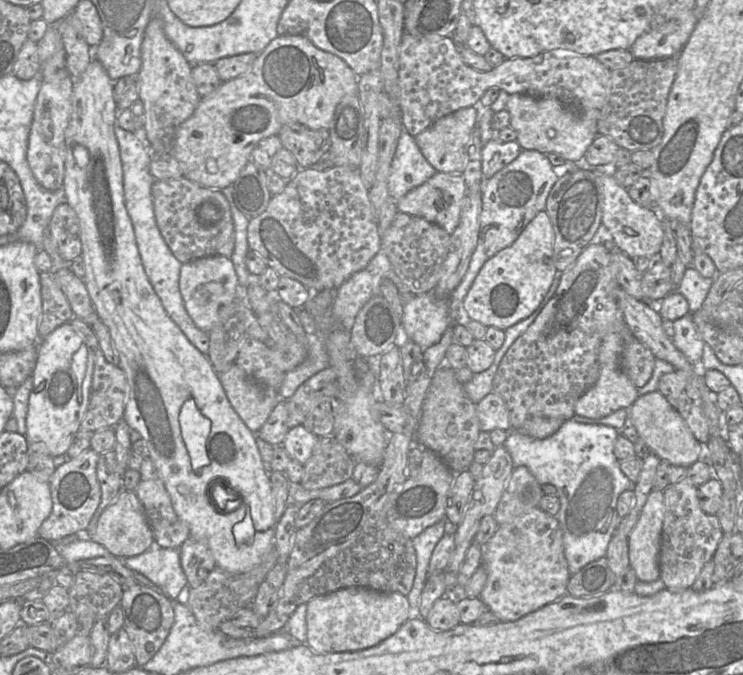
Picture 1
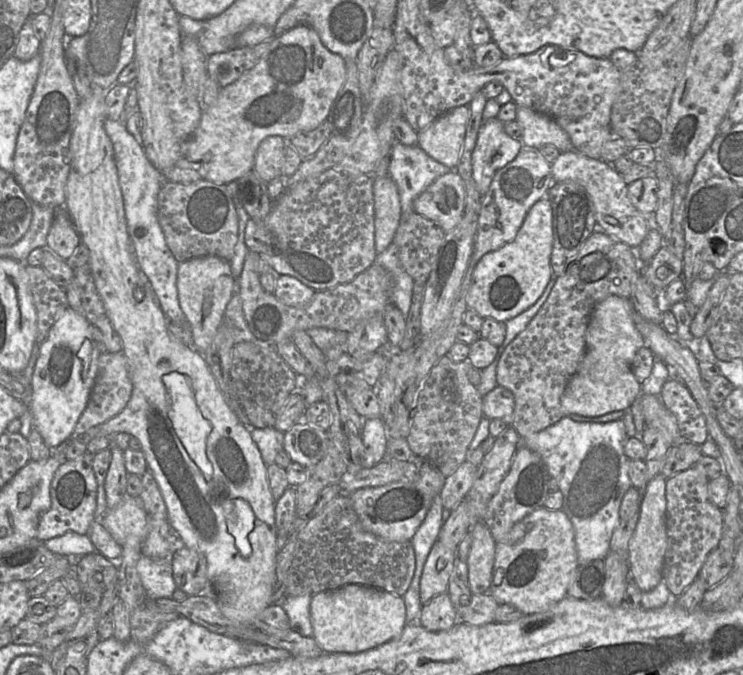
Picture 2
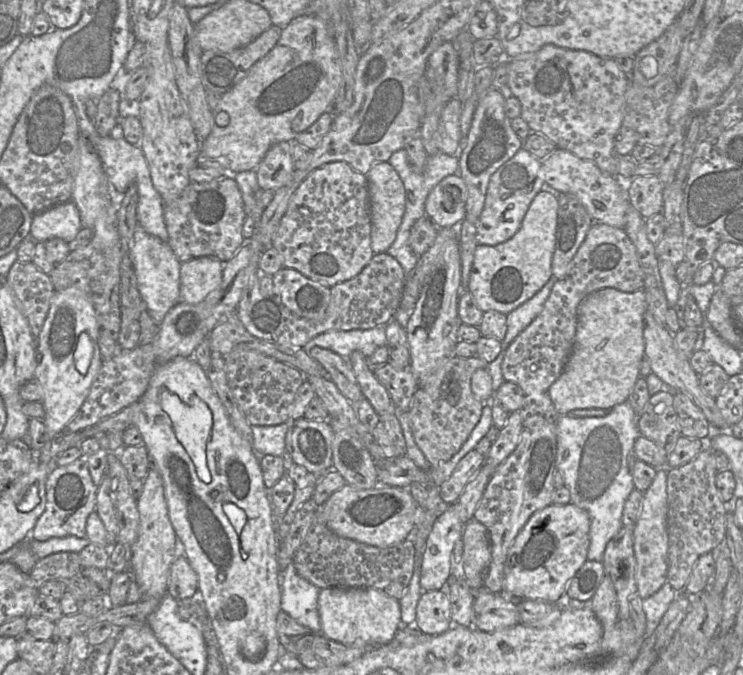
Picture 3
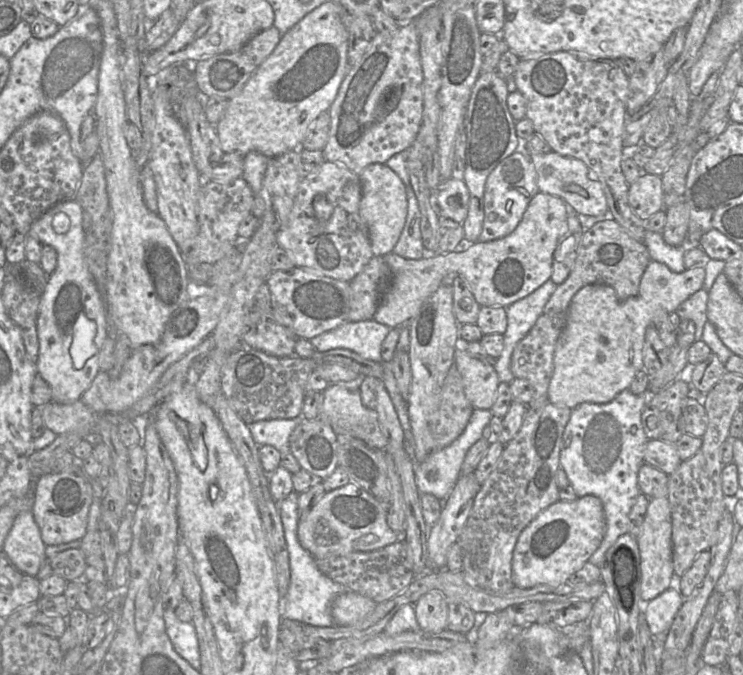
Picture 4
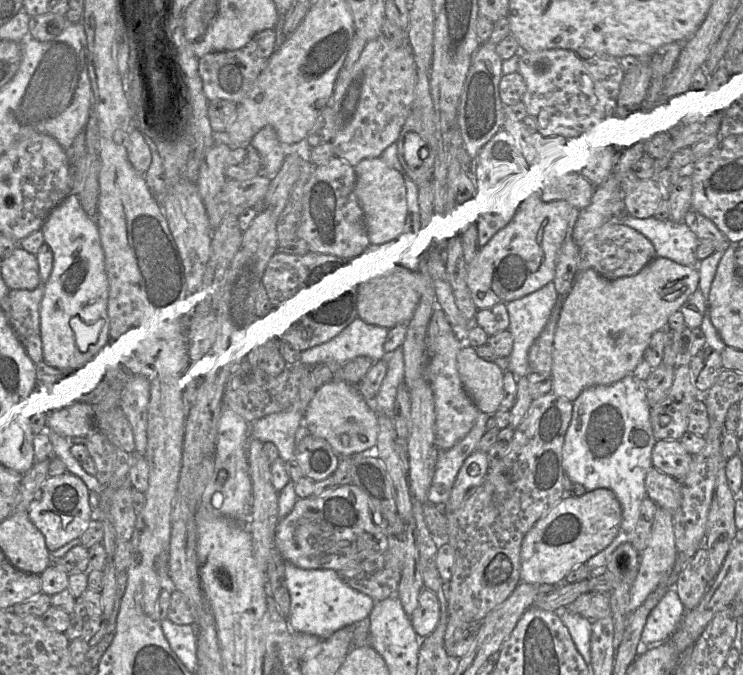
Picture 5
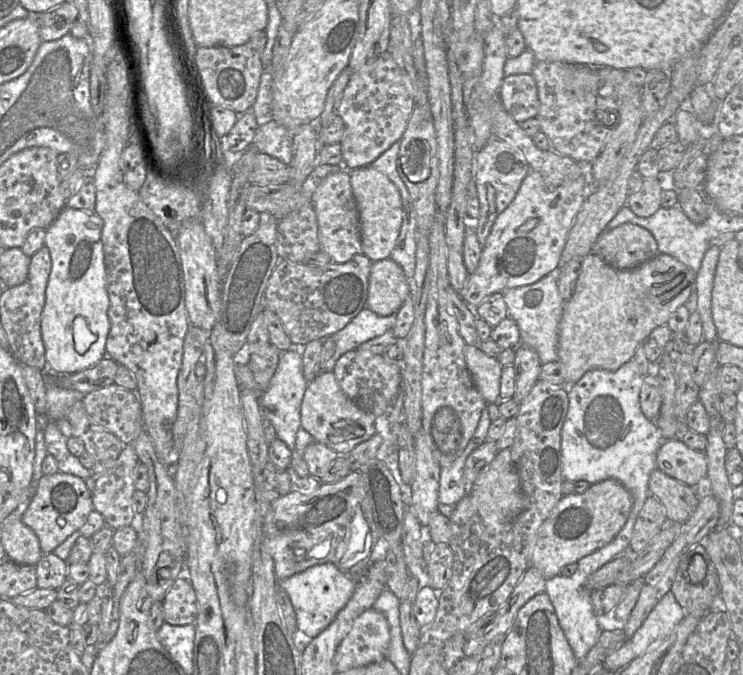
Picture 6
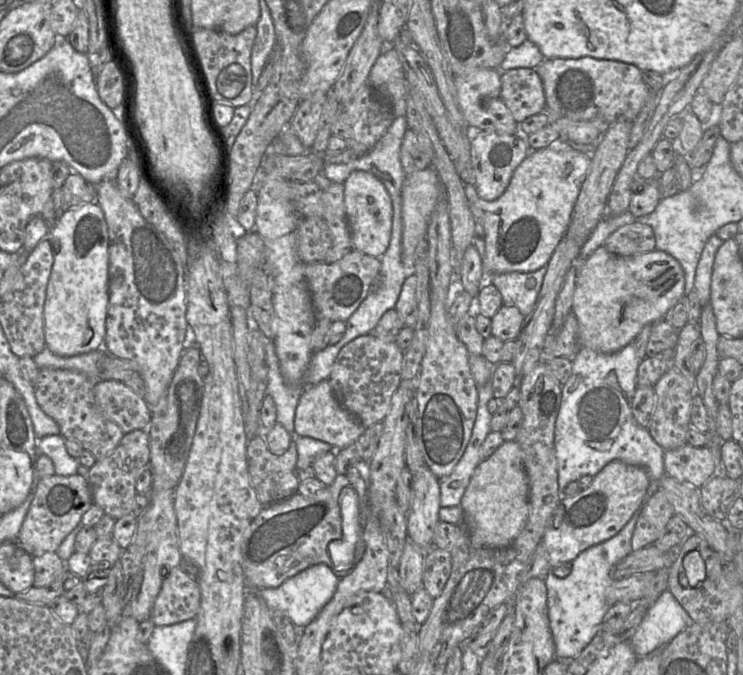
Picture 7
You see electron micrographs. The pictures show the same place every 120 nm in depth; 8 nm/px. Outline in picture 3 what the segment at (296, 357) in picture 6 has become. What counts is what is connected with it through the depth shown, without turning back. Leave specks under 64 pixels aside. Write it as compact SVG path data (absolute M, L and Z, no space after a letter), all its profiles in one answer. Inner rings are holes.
M290 422L279 425L254 426L253 450L258 456L273 455L281 456L286 452L285 437L289 430Z

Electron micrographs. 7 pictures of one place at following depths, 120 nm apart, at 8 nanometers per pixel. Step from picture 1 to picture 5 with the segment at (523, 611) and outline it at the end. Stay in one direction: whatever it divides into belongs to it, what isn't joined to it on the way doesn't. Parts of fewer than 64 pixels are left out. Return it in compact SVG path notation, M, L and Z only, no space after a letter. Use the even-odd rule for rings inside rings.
M598 488L580 497L563 496L523 538L521 582L534 585L564 583L572 569L585 564L614 540L621 521L621 504L610 489Z

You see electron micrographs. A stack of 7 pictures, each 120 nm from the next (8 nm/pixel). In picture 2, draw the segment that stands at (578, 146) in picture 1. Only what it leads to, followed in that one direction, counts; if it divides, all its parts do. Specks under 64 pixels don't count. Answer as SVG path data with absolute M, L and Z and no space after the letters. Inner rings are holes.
M518 106L516 120L522 126L522 143L524 147L539 149L543 145L550 144L560 152L574 150L569 135L551 117Z

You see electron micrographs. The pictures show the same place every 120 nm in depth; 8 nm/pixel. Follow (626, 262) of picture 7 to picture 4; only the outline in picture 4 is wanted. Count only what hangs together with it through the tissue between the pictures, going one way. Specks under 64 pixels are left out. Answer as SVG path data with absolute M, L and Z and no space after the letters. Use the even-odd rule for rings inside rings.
M651 260L646 267L636 296L619 300L613 287L605 284L589 284L572 298L566 324L556 343L554 372L548 387L549 401L557 406L576 408L582 403L605 404L621 391L628 389L638 371L644 369L643 348L647 328L657 310L674 312L695 292L703 288L705 268L693 267L680 273L671 271L665 264Z

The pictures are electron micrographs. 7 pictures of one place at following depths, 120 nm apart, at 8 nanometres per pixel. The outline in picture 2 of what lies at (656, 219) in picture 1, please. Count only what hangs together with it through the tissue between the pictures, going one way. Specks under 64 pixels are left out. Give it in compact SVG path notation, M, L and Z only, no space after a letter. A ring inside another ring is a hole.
M569 151L562 152L557 157L551 164L551 171L555 182L571 180L584 187L592 199L596 221L608 235L632 248L639 248L650 230L650 222L631 203L628 197L628 185L612 164L590 158L577 151Z

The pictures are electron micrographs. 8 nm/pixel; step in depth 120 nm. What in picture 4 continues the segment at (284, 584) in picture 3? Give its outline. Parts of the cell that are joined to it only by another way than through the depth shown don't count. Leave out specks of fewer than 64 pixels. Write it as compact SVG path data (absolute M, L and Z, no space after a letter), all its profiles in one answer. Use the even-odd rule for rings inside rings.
M294 490L278 503L279 513L283 525L285 541L289 553L290 583L285 597L284 618L296 620L318 627L331 627L335 625L331 613L331 604L336 596L347 590L343 585L334 582L325 576L315 564L315 559L300 545L297 538L299 521L298 496Z

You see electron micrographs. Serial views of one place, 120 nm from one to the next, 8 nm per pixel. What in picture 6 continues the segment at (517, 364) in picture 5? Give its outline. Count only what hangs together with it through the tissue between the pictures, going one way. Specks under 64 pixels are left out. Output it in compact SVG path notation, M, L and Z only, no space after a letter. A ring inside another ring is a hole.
M557 268L533 284L508 288L501 293L508 316L519 328L521 343L536 351L541 364L558 361L558 327L565 303L558 292L558 276Z

